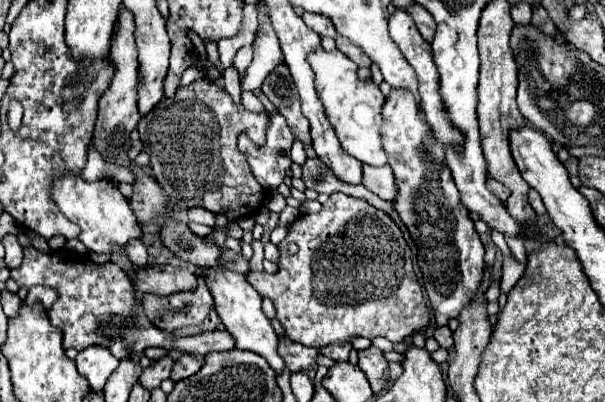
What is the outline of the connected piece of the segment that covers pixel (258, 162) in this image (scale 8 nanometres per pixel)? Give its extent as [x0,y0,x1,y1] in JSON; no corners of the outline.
[238,114,294,190]

